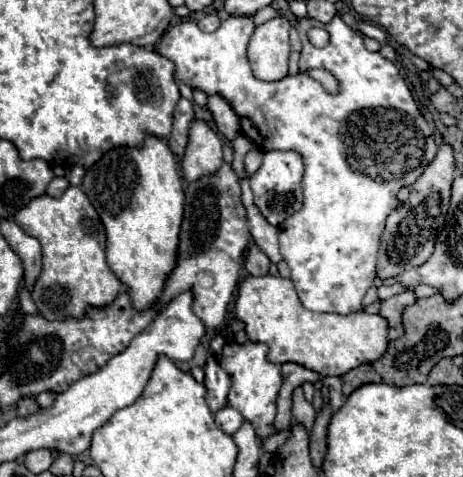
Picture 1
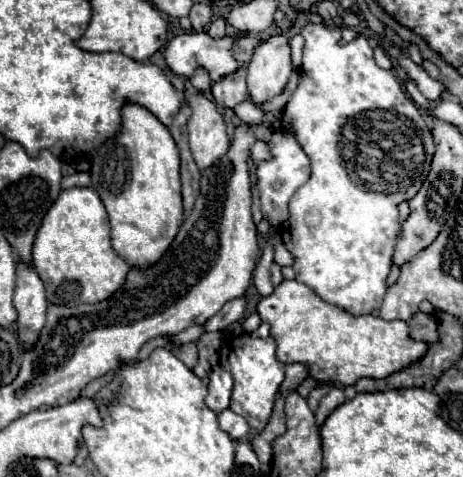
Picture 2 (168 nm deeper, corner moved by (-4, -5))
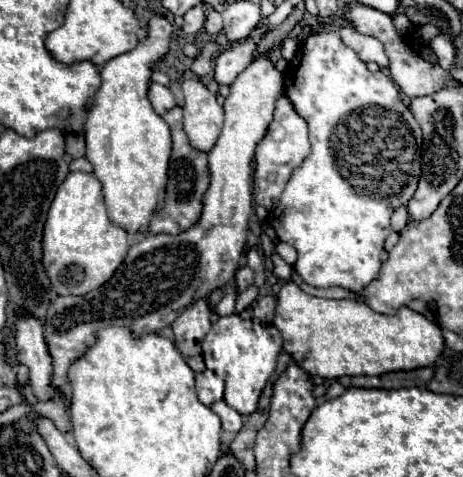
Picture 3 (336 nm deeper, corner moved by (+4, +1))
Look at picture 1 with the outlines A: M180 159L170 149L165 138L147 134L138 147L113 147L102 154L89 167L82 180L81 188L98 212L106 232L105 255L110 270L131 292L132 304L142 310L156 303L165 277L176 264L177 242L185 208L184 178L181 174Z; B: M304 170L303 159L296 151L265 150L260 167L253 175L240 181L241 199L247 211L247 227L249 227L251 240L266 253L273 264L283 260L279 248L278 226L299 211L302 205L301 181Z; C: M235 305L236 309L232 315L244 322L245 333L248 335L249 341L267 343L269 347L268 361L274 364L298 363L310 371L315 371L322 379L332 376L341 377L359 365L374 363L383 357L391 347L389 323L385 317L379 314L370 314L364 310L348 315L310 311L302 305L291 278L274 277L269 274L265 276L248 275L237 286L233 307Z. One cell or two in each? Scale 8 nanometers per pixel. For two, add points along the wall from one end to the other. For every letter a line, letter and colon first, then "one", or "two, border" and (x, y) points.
A: one
B: two, border (248, 177), (253, 203), (270, 223), (277, 226)
C: one

